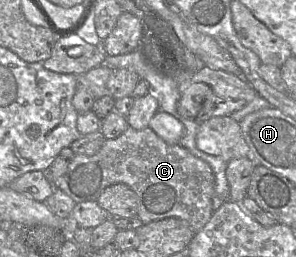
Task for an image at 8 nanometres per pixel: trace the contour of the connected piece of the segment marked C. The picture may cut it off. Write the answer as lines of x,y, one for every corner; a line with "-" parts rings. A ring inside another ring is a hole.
128,126
117,138
106,139
96,154
75,155
66,173
55,183
55,188
59,188
78,203
97,201
104,188
116,183
126,184
136,193
138,197
137,217
143,224
176,217
186,221
196,233
207,224
213,215
212,200
215,193
215,177
209,164
179,144
168,144
149,127
136,130

